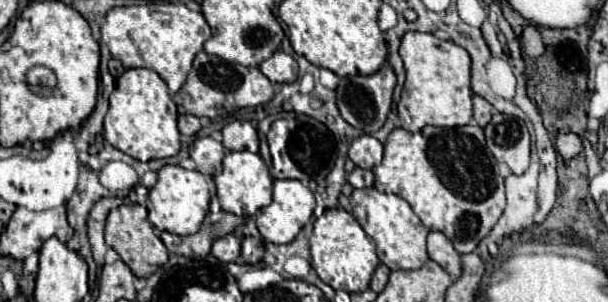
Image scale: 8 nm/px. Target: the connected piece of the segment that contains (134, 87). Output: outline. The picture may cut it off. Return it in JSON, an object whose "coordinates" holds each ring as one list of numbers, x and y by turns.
{"coordinates":[[127,69,119,79,117,87,109,97,109,111,104,117,105,139,119,151,139,159,165,159,179,153,178,111,169,95,167,83,151,69]]}

